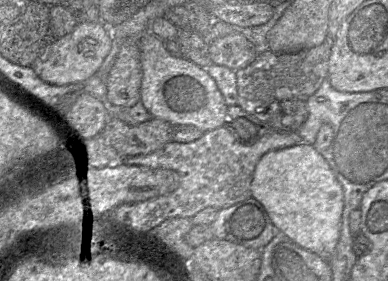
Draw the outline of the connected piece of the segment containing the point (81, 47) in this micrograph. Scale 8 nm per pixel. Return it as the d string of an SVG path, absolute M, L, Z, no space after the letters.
M103 22L78 23L73 31L52 43L31 65L37 76L50 85L84 83L97 73L112 48L112 30Z

